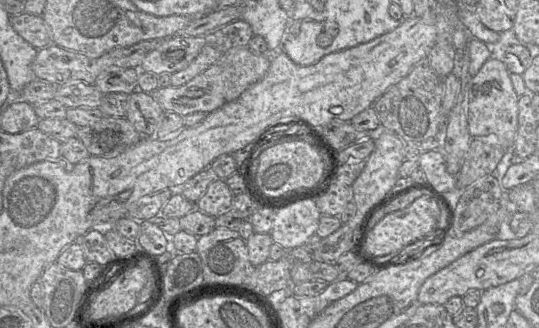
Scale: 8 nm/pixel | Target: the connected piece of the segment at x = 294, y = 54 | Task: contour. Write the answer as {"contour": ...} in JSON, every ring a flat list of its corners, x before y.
{"contour":[[301,21,301,26,300,26,300,33,298,36,294,37,291,36,291,34,288,35,287,41,283,42,283,36,282,36,282,41,279,46,278,51,283,51,284,53,287,54,287,56,297,65,299,66,310,66,315,63,317,63,319,58,324,56,323,51,321,51,321,48,319,47,317,43,317,38,319,34,323,31,323,23,322,22,317,22,317,21]]}

